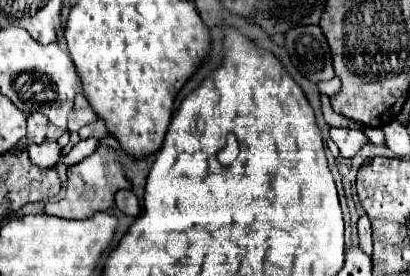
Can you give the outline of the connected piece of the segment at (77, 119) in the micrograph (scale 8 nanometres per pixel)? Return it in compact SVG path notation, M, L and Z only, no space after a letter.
M78 93L76 101L74 101L74 107L72 107L72 115L68 115L68 131L78 131L80 127L84 127L88 123L94 123L96 119L98 117L92 111L92 107L88 105L86 97Z

